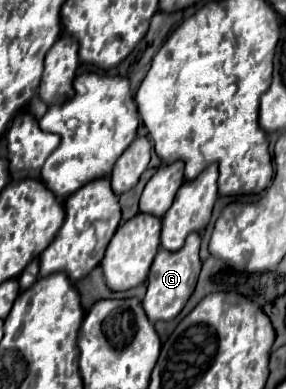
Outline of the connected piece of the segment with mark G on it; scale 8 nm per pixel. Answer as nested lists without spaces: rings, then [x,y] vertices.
[[[191,233],[191,237],[187,237],[183,249],[179,249],[179,251],[161,249],[157,253],[157,257],[155,257],[155,261],[151,265],[149,277],[147,277],[147,295],[143,299],[143,309],[145,309],[151,323],[171,321],[185,307],[187,299],[191,297],[191,293],[195,289],[199,271],[201,271],[199,243],[201,243],[201,237],[197,233]]]

